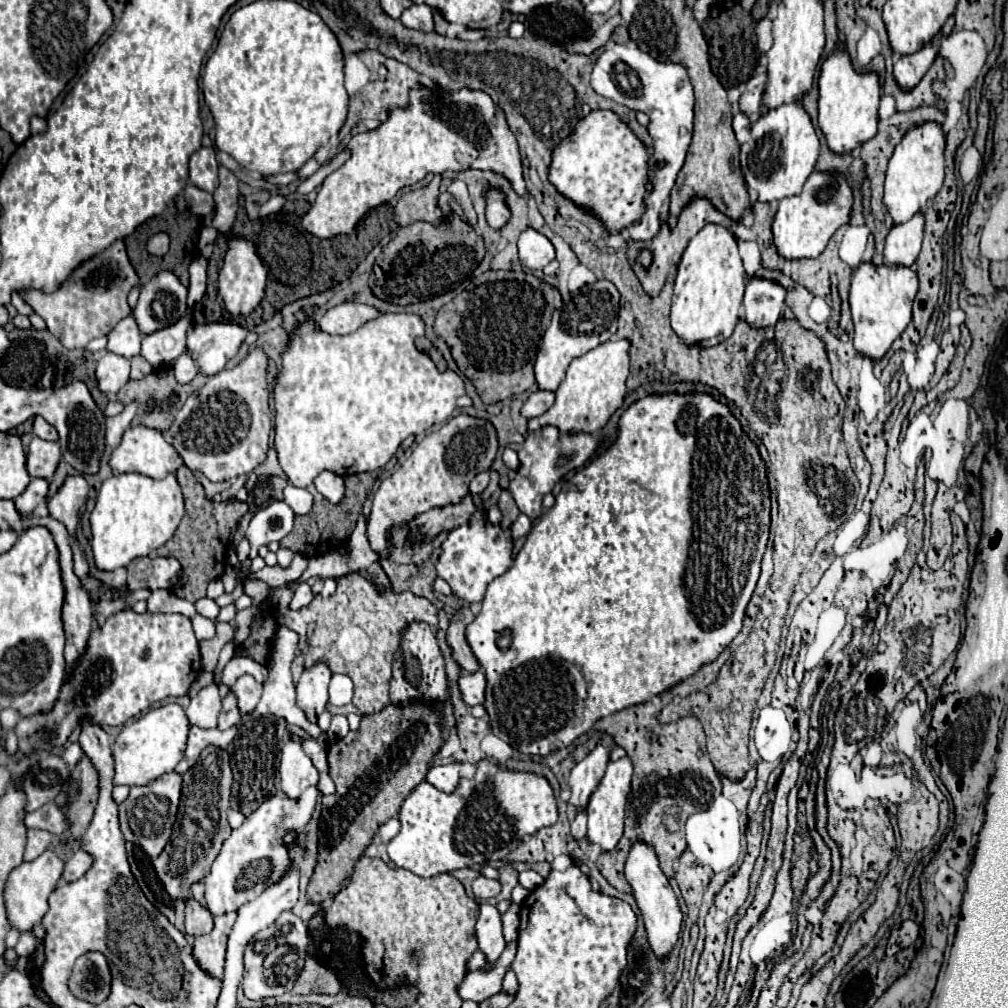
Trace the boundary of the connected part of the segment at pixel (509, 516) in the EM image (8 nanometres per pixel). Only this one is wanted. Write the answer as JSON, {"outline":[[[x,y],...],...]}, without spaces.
{"outline":[[[503,489],[498,500],[498,506],[502,514],[501,527],[502,529],[510,528],[516,520],[520,511],[515,504],[515,501],[507,489]]]}

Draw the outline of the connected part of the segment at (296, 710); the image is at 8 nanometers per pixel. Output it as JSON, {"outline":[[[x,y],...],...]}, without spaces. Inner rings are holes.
{"outline":[[[280,627],[272,643],[272,655],[270,655],[270,663],[268,663],[270,677],[264,683],[262,699],[260,699],[260,703],[258,703],[256,709],[241,717],[240,725],[245,724],[251,719],[257,719],[272,713],[272,715],[284,717],[289,724],[295,724],[301,727],[314,739],[325,733],[317,724],[311,723],[296,704],[296,688],[291,673],[291,664],[295,658],[296,645],[298,645],[298,635],[292,629],[288,629],[288,627]]]}

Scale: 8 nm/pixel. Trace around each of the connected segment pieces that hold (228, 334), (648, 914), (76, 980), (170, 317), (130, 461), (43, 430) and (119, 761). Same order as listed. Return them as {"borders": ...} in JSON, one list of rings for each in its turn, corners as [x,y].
{"borders":[[[[236,323],[190,325],[186,347],[192,351],[198,369],[212,377],[222,371],[230,359],[236,357],[246,335],[248,329]]],[[[644,839],[636,841],[630,847],[630,853],[628,853],[628,859],[626,859],[626,879],[632,885],[632,895],[636,897],[636,903],[640,907],[650,947],[660,957],[668,955],[668,951],[676,945],[680,929],[682,929],[682,911],[680,911],[680,905],[678,905],[678,897],[676,897],[674,889],[670,887],[670,881],[666,879],[666,875],[660,869],[656,851]]],[[[96,953],[82,955],[74,965],[68,985],[78,999],[90,1003],[104,1001],[108,997],[108,987],[110,987],[110,975],[104,955]]],[[[160,271],[142,285],[140,299],[132,311],[142,333],[168,327],[186,311],[188,289],[170,271]]],[[[138,425],[138,427],[130,427],[130,429],[124,431],[118,447],[114,447],[112,453],[110,453],[108,465],[110,465],[110,469],[114,473],[134,471],[134,473],[148,475],[152,479],[162,479],[168,473],[176,473],[176,469],[182,465],[182,459],[176,455],[174,447],[164,441],[164,437],[162,437],[160,431]]],[[[40,415],[34,419],[34,427],[32,427],[32,431],[34,431],[34,435],[40,437],[40,439],[46,439],[46,441],[58,441],[58,433],[56,433],[56,429],[54,429],[44,417],[40,417]]],[[[176,703],[162,705],[156,709],[150,709],[146,715],[136,719],[134,723],[126,725],[114,747],[114,785],[150,785],[158,777],[162,777],[168,771],[174,771],[174,767],[182,761],[184,757],[184,747],[186,747],[186,737],[188,737],[190,721],[184,713],[184,709]]]]}

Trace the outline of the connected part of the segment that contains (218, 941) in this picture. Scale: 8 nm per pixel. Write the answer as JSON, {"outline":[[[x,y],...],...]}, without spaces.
{"outline":[[[236,913],[232,915],[220,915],[214,917],[214,929],[206,935],[196,937],[194,941],[194,955],[210,975],[220,977],[224,969],[224,951],[226,951],[226,939],[232,931]]]}

